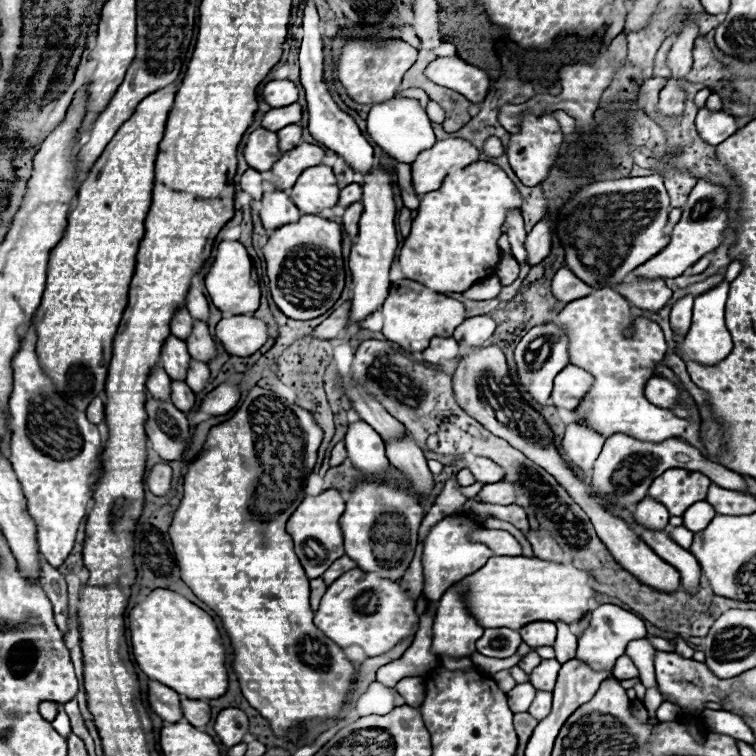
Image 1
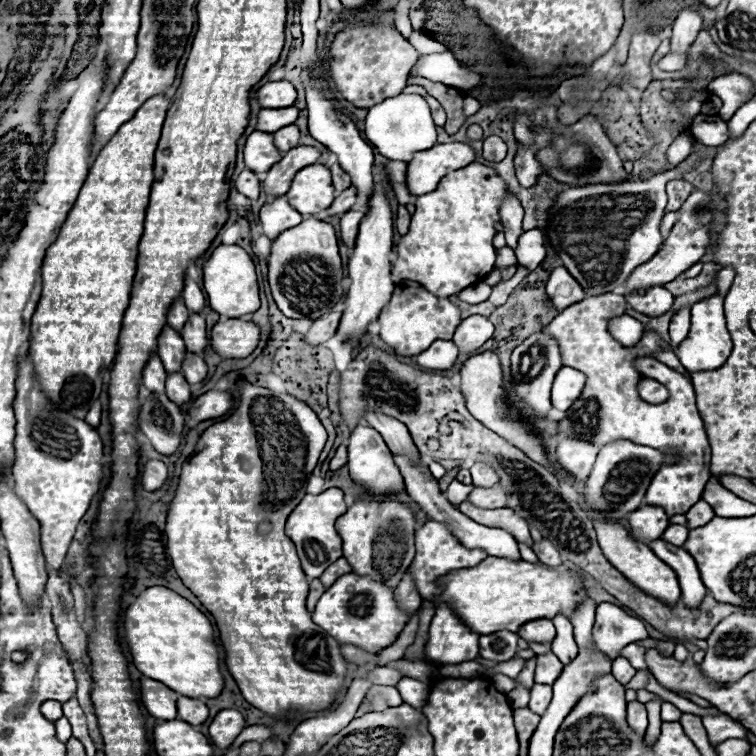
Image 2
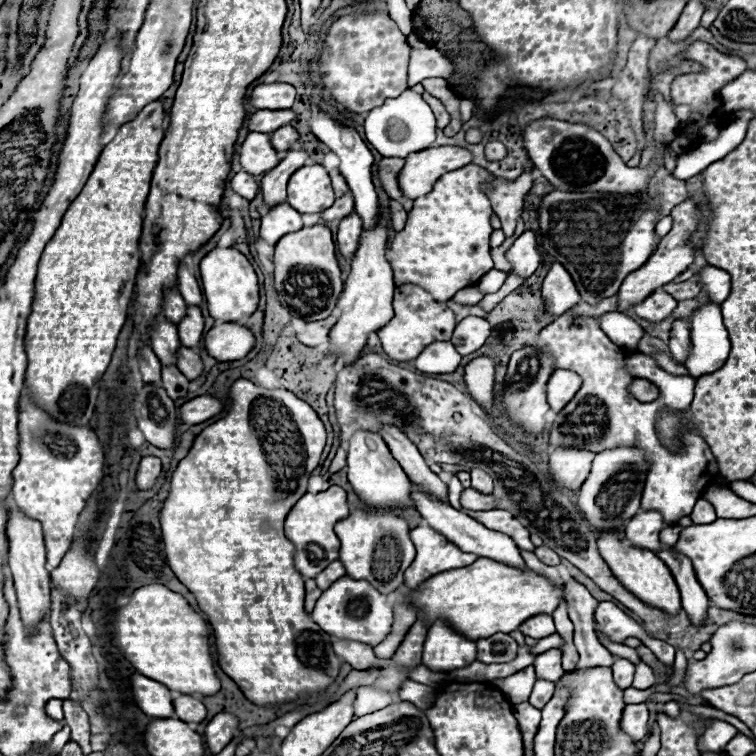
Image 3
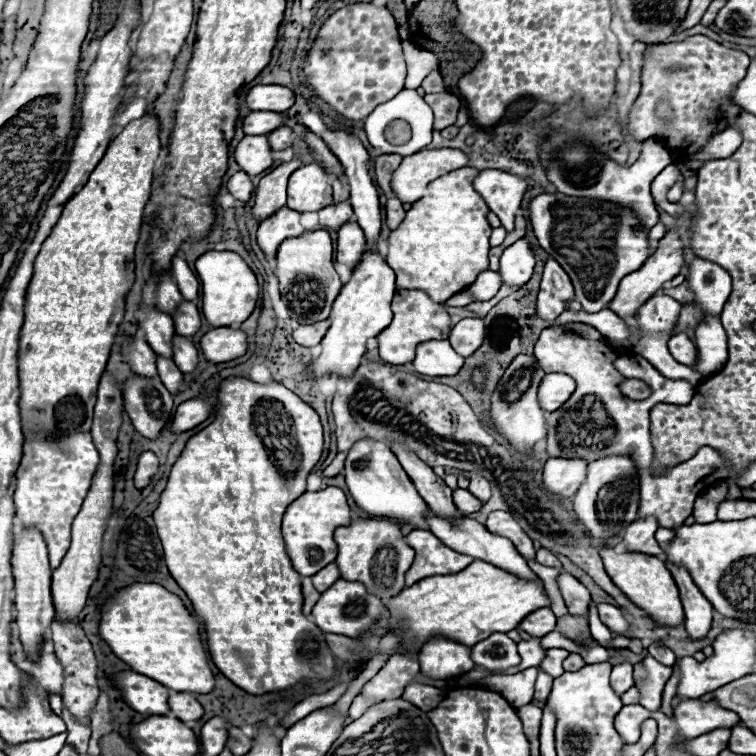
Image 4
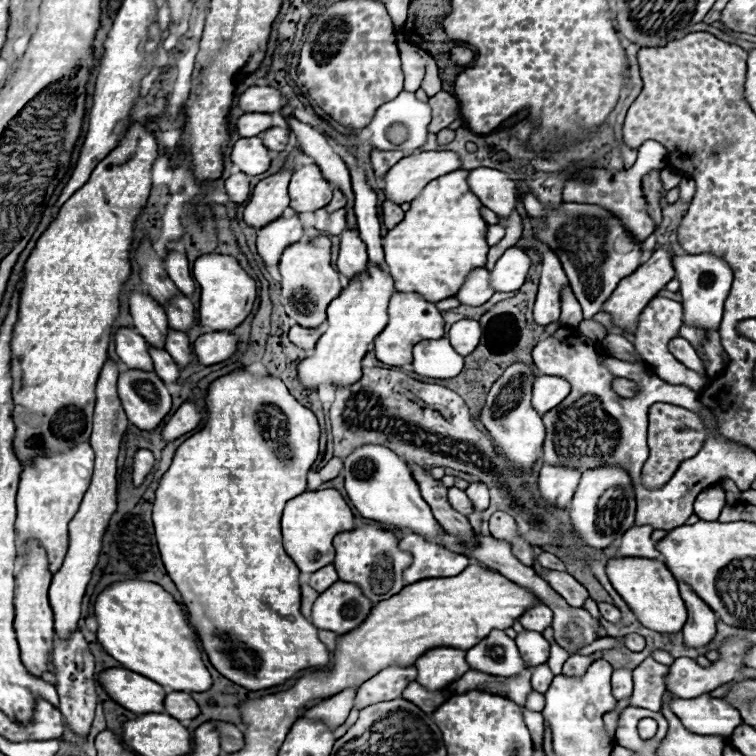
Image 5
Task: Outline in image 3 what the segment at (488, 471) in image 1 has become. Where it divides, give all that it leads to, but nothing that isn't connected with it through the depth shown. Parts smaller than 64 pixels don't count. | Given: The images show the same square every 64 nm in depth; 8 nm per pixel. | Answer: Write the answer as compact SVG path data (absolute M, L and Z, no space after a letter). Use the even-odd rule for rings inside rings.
M472 468L472 488L476 488L478 492L492 492L494 490L494 480L488 472L480 470L480 468Z

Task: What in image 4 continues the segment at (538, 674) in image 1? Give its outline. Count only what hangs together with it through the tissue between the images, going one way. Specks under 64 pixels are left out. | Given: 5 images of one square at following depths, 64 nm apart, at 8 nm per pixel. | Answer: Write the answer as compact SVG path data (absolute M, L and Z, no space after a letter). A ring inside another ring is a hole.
M550 648L550 650L546 650L546 656L544 656L544 660L540 662L538 668L540 668L542 672L546 672L546 674L558 678L558 676L564 674L562 662L564 662L566 656L568 656L568 650L562 650L562 648Z

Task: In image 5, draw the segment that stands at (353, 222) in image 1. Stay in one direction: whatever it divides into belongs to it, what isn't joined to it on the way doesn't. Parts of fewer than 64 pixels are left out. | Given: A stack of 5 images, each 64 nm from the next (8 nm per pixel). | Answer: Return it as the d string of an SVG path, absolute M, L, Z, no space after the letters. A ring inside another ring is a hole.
M346 228L340 234L340 254L338 254L338 270L348 278L364 272L368 264L368 254L364 242L360 240L358 228Z

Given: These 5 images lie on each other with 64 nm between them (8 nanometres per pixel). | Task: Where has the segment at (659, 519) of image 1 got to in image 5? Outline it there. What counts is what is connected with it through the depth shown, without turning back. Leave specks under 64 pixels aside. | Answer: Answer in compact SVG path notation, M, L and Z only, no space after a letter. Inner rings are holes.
M632 526L624 536L620 544L618 556L642 556L642 558L660 558L660 552L656 552L656 542L652 542L650 534L654 532L652 526Z

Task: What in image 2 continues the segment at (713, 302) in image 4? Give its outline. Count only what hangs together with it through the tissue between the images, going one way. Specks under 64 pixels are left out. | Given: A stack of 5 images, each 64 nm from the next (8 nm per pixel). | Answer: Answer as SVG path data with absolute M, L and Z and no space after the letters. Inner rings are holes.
M722 268L720 272L716 272L716 280L718 280L718 292L720 292L720 294L726 294L726 292L728 292L728 288L730 288L730 284L732 284L734 276L736 276L734 268Z

